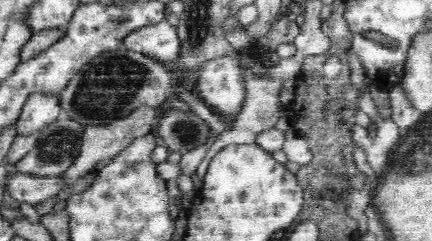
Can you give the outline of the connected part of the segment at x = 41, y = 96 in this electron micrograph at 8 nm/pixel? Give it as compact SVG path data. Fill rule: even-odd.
M36 90L29 94L16 122L16 136L38 135L46 124L57 121L61 98L54 93Z

